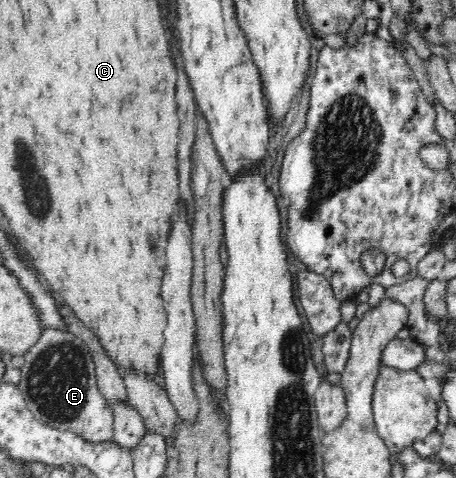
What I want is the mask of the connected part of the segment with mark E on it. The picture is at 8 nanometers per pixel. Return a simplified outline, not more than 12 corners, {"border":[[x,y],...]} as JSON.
{"border":[[54,327],[22,358],[35,419],[91,443],[113,408],[79,336]]}

